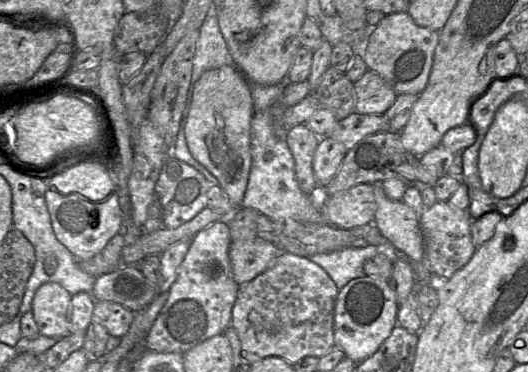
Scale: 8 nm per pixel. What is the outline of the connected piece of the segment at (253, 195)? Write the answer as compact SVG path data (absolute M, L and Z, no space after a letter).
M279 139L263 160L253 161L241 207L254 209L273 220L291 219L301 224L328 223L314 197L300 189L295 176L294 157L285 139Z

